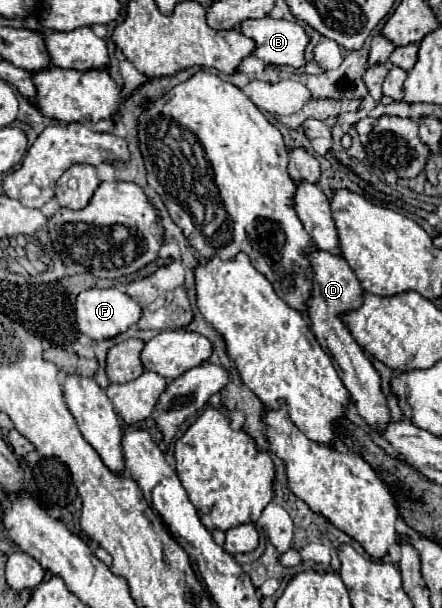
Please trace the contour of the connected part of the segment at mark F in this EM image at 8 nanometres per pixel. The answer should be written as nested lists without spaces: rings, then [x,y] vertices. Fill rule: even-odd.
[[[87,289],[85,293],[79,293],[75,299],[75,317],[77,317],[77,327],[81,333],[89,335],[93,341],[103,341],[103,339],[113,339],[119,333],[125,333],[131,325],[135,325],[143,317],[141,305],[123,293],[121,289]]]

